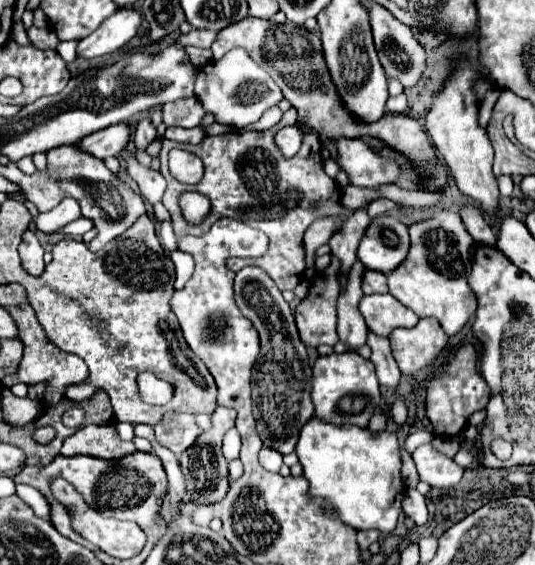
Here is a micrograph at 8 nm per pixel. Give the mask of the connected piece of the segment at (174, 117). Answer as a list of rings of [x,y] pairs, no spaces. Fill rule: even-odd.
[[[196,97],[174,101],[164,105],[164,123],[176,127],[198,127],[204,119],[206,111]]]

